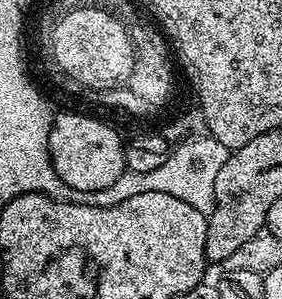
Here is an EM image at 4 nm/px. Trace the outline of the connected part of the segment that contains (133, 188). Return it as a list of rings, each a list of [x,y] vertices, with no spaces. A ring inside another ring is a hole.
[[[197,136],[184,143],[177,144],[157,169],[147,173],[125,170],[113,184],[98,190],[74,190],[70,193],[69,202],[72,204],[94,205],[95,207],[108,208],[118,205],[141,193],[169,193],[180,201],[186,202],[203,215],[211,215],[216,208],[214,197],[214,184],[218,179],[218,172],[229,157],[229,150],[212,136]]]

